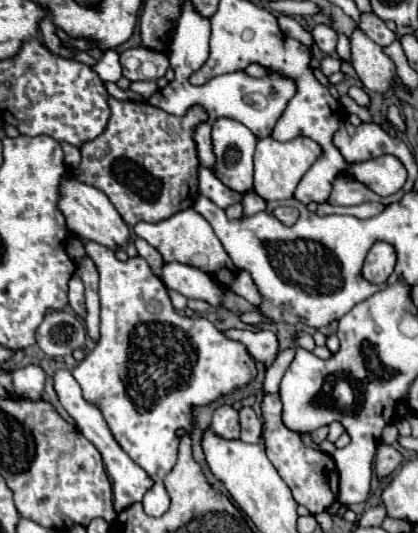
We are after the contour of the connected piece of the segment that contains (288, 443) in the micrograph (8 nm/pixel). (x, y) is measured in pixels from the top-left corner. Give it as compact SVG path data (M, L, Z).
M265 394L261 408L263 408L263 416L265 416L265 432L263 432L265 450L267 450L269 460L275 466L275 470L279 472L283 482L289 486L297 504L303 504L313 516L319 512L325 512L335 502L337 482L339 482L331 456L323 454L319 450L313 450L313 448L305 448L299 434L291 432L289 428L283 426L279 394Z

